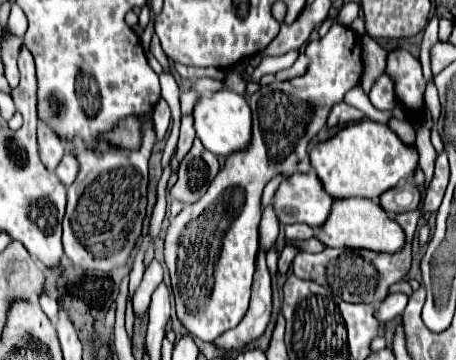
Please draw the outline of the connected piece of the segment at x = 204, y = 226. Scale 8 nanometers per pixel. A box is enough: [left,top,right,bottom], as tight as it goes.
[165,20,363,342]

